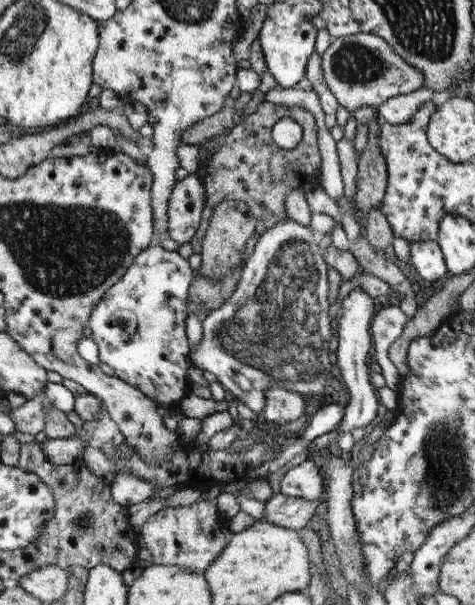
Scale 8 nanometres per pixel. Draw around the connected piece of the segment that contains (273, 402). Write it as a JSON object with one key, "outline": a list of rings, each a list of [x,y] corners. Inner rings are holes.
{"outline":[[[268,387],[267,406],[264,407],[264,418],[276,425],[288,425],[292,420],[305,416],[306,403],[302,395],[284,387]]]}

